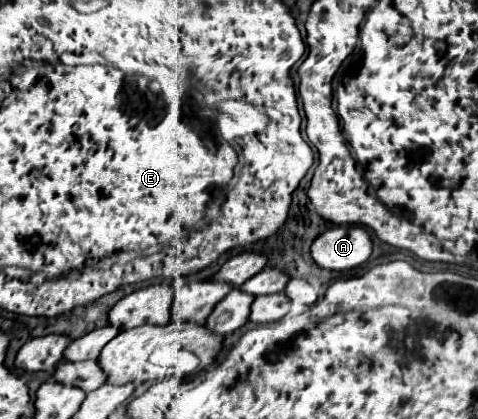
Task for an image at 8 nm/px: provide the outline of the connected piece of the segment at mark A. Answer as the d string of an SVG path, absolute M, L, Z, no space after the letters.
M338 225L312 243L312 259L318 267L328 271L346 271L362 265L372 253L372 241L366 229L352 225Z

